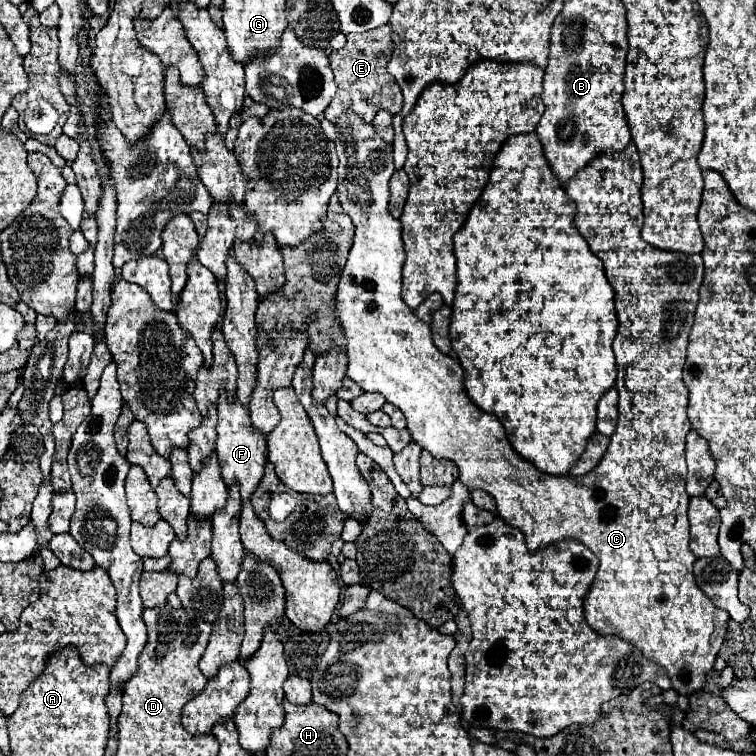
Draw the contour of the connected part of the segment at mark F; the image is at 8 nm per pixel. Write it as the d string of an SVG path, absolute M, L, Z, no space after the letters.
M221 393L221 399L217 403L219 423L217 423L217 459L221 463L221 477L227 487L237 485L241 493L241 501L249 501L253 491L257 489L263 469L267 463L267 441L261 437L259 431L251 429L249 413L239 401L227 401L225 393Z

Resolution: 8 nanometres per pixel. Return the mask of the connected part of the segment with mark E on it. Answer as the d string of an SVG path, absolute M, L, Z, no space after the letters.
M389 25L377 27L367 33L355 33L355 35L349 33L347 35L347 45L329 55L329 65L333 69L333 77L337 81L339 91L337 91L337 97L333 97L333 101L329 103L329 107L323 113L327 121L335 123L335 119L341 113L353 111L371 123L375 113L381 109L385 109L393 115L401 111L401 107L403 107L401 89L393 81L393 77L387 73L387 63L391 59L391 51L393 51L393 43L391 43Z

